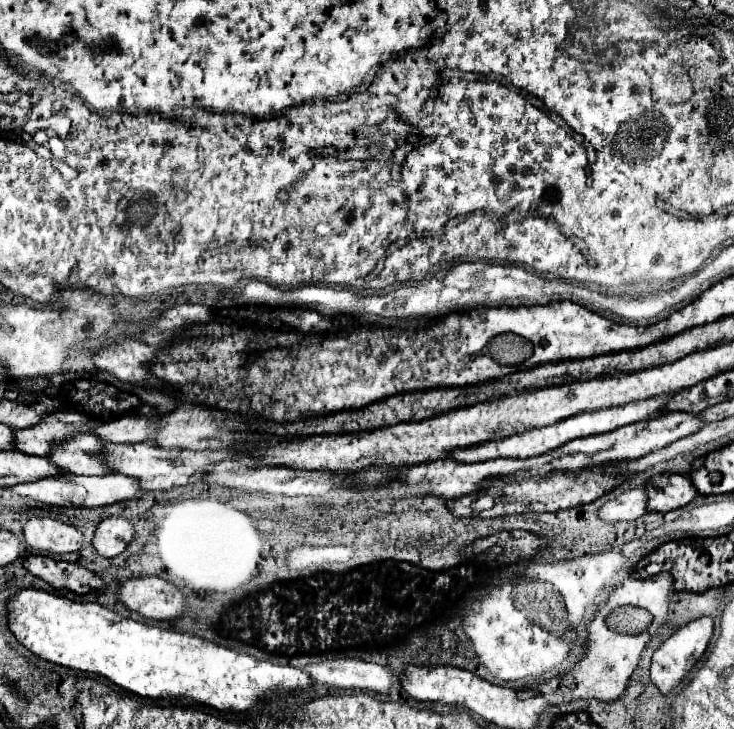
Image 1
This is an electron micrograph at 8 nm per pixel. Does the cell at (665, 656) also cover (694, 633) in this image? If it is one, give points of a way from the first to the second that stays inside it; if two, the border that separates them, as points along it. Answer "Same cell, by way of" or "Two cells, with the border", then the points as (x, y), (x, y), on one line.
Same cell, by way of (680, 648)

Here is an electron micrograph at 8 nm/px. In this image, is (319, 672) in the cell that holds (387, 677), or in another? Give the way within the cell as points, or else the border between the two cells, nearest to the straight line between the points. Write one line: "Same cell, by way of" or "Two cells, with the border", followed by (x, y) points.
Same cell, by way of (334, 676)

